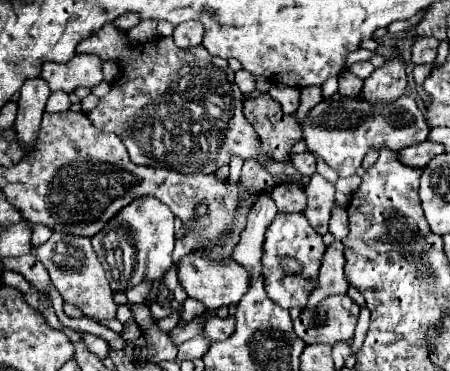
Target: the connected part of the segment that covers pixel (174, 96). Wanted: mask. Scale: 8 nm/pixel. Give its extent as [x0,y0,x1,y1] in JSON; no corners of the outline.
[76,24,310,188]

